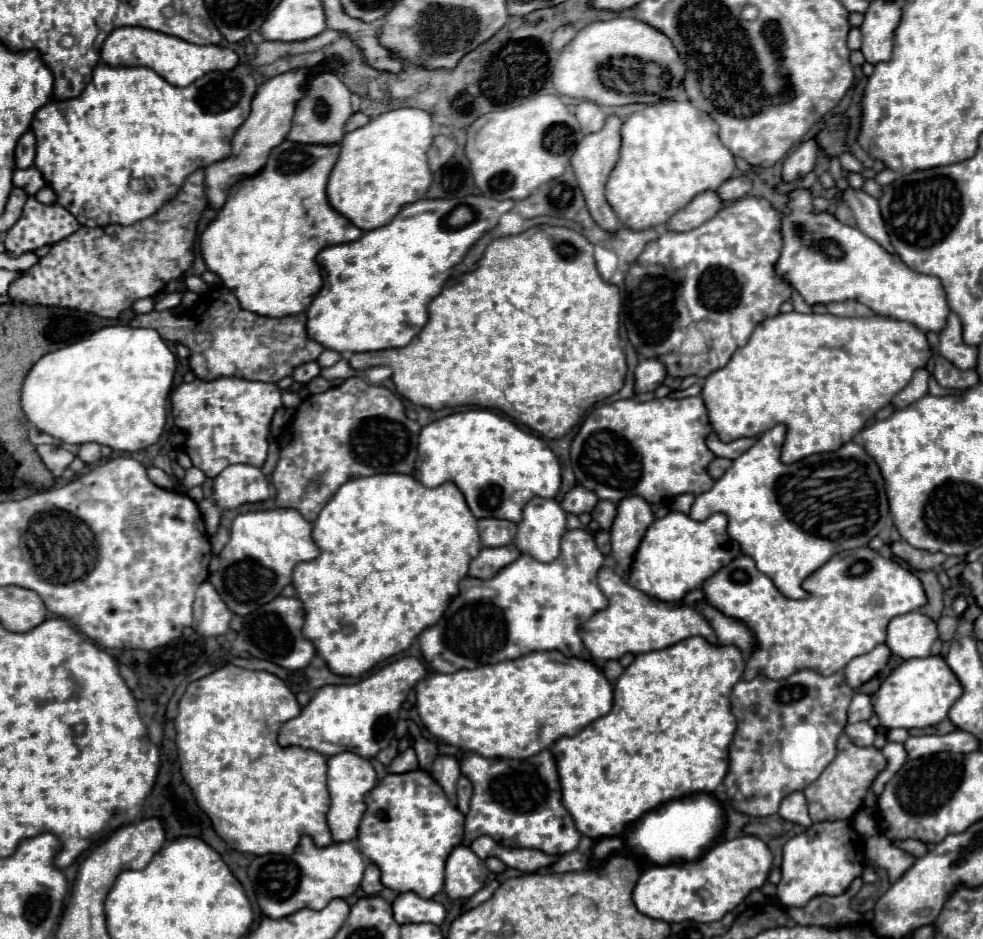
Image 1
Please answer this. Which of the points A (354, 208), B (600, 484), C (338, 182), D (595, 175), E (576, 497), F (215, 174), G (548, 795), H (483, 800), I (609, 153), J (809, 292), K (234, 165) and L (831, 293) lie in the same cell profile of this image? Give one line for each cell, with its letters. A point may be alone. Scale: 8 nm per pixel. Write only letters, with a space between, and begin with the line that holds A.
A C
B
D I
E
F K
G H
J L

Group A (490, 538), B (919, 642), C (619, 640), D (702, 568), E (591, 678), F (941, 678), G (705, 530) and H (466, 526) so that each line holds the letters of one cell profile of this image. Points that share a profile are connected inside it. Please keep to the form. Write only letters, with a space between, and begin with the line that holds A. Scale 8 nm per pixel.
A
B
C
D G
E
F
H

